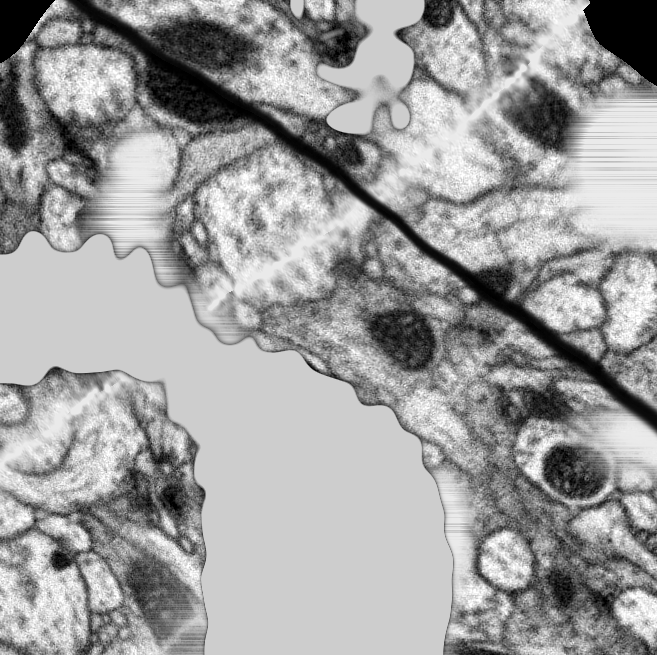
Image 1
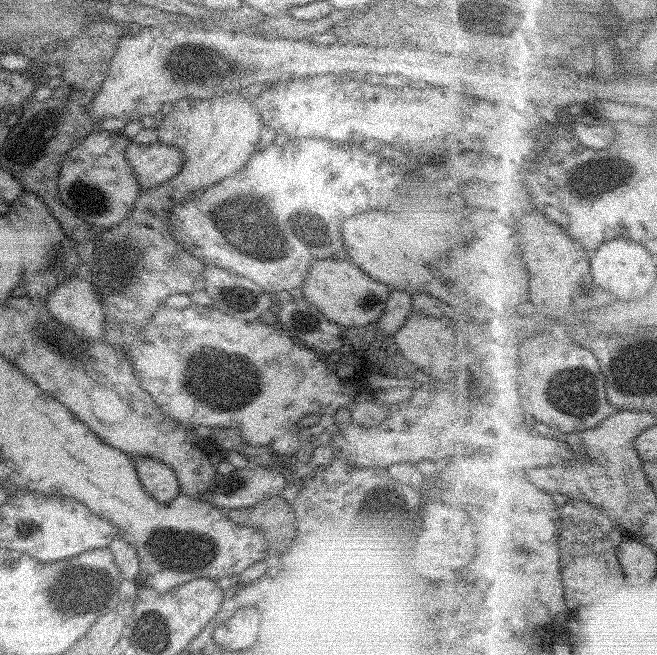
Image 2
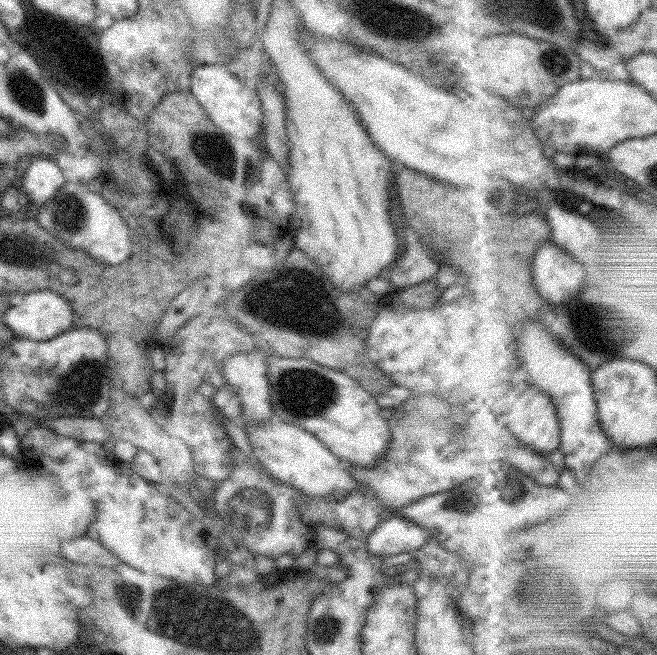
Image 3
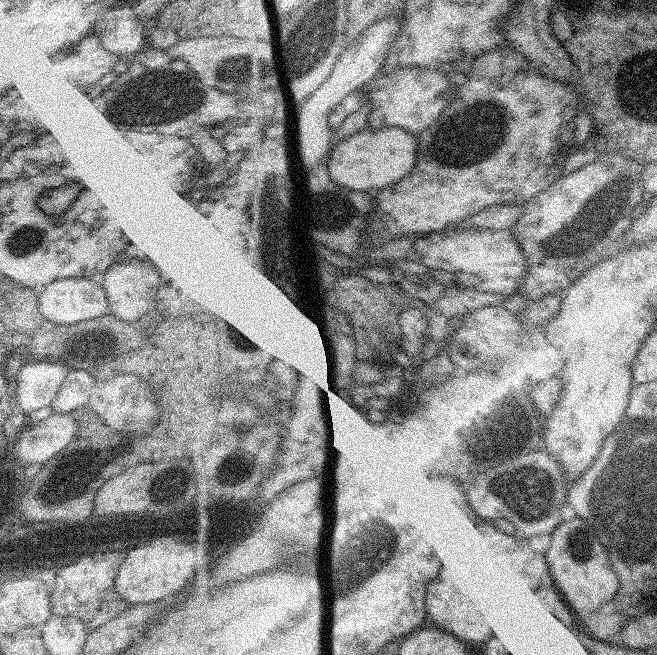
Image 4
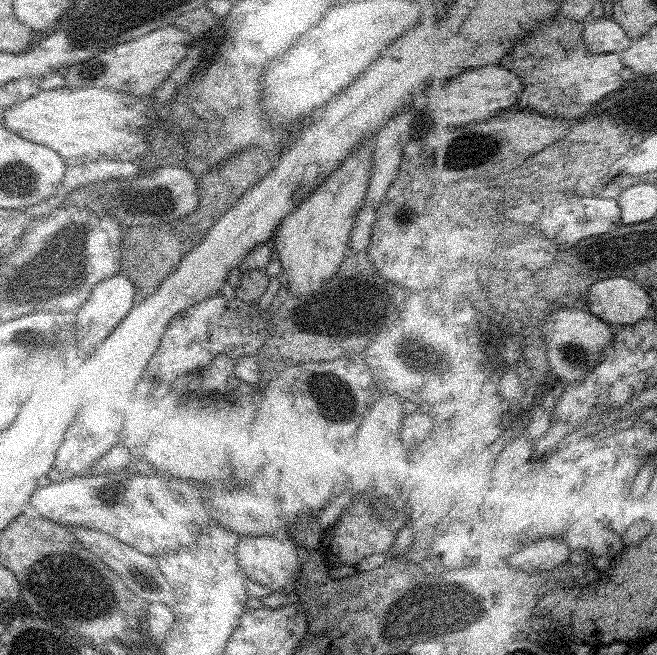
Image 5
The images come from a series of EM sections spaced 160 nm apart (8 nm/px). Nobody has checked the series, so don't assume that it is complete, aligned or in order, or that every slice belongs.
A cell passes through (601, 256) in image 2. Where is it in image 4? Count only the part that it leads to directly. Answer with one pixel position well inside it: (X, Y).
(69, 301)

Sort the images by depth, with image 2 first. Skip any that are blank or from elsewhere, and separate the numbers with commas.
2, 1, 3, 5, 4

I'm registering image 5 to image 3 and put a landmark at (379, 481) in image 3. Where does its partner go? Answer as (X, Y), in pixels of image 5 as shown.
(261, 472)

